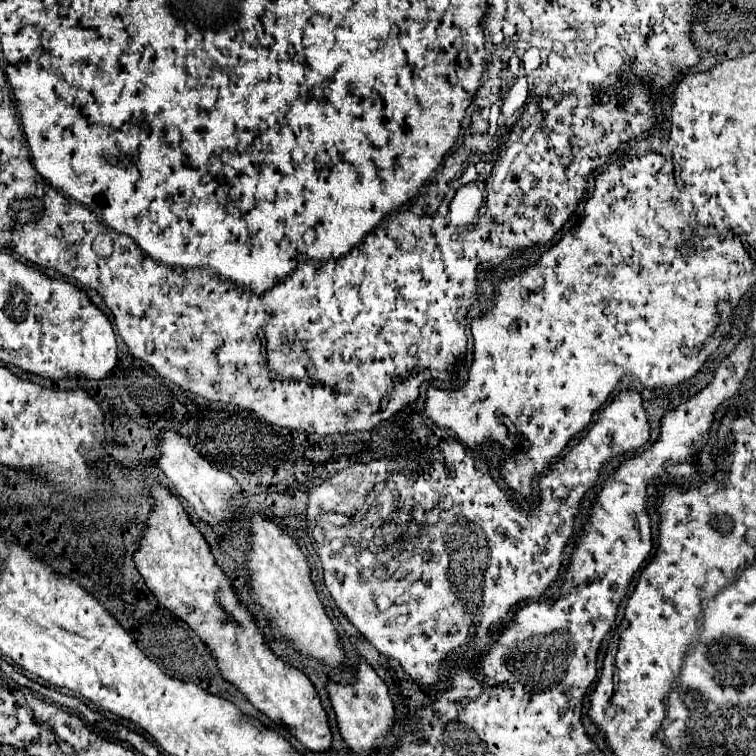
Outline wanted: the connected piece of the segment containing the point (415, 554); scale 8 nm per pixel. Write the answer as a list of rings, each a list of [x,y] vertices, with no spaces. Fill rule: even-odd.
[[[633,390],[619,392],[607,406],[601,408],[601,412],[597,416],[597,422],[593,422],[589,426],[589,430],[581,438],[581,442],[577,446],[573,446],[561,460],[557,460],[555,464],[551,464],[549,472],[539,478],[539,496],[541,496],[541,502],[533,510],[519,510],[513,504],[509,492],[505,492],[503,488],[499,488],[499,484],[491,476],[489,462],[483,456],[479,456],[477,452],[469,450],[469,448],[465,448],[461,442],[457,442],[451,436],[437,436],[437,438],[433,438],[433,430],[429,430],[429,444],[419,450],[419,456],[417,458],[401,458],[401,460],[383,458],[383,460],[359,462],[359,464],[353,464],[353,466],[349,466],[349,468],[345,468],[341,472],[335,472],[333,476],[329,476],[327,482],[323,482],[323,514],[321,514],[321,508],[317,508],[319,512],[313,514],[315,516],[313,518],[313,532],[315,532],[313,538],[319,538],[319,530],[323,532],[323,544],[321,546],[315,544],[315,548],[317,548],[317,554],[319,554],[319,560],[321,560],[325,586],[327,586],[331,598],[335,600],[335,604],[339,606],[339,610],[349,618],[349,622],[381,654],[387,654],[389,658],[397,660],[405,668],[405,672],[409,676],[413,676],[413,680],[419,686],[435,686],[439,682],[439,672],[437,672],[439,670],[439,664],[441,664],[441,660],[449,652],[463,650],[465,648],[471,654],[475,654],[475,652],[487,650],[487,646],[491,646],[491,642],[493,642],[493,638],[491,638],[493,636],[491,626],[497,624],[501,618],[505,618],[507,612],[517,602],[521,602],[525,598],[539,598],[547,590],[547,586],[559,576],[559,570],[561,570],[561,552],[563,552],[565,544],[569,542],[569,538],[573,536],[573,522],[575,522],[577,508],[579,508],[585,492],[595,484],[601,466],[607,460],[611,460],[613,456],[619,456],[619,454],[625,454],[627,450],[635,450],[635,448],[645,446],[647,440],[649,440],[649,422],[647,422],[647,416],[645,416],[645,408],[643,408],[643,402],[641,402],[641,394],[639,392],[633,392]],[[359,552],[361,554],[381,554],[381,574],[379,574],[377,568],[365,566],[359,560]]]

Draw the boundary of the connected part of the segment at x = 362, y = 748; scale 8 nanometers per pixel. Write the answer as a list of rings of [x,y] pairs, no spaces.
[[[359,658],[357,672],[351,680],[347,680],[347,682],[329,680],[327,682],[327,694],[329,694],[331,708],[337,716],[339,732],[345,738],[345,742],[349,744],[349,748],[357,754],[369,754],[371,750],[375,750],[377,740],[385,738],[387,732],[391,730],[393,720],[395,720],[395,710],[393,710],[393,702],[387,694],[385,682],[367,664],[367,660]]]

